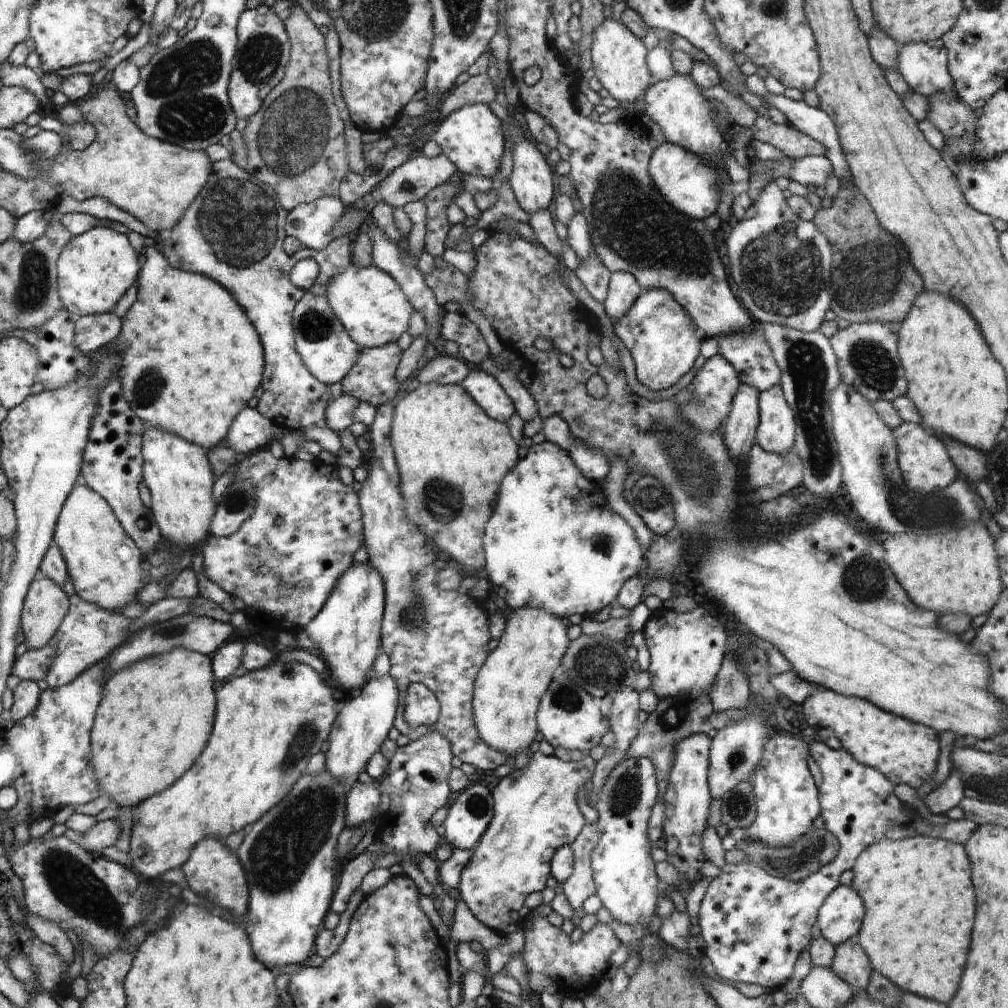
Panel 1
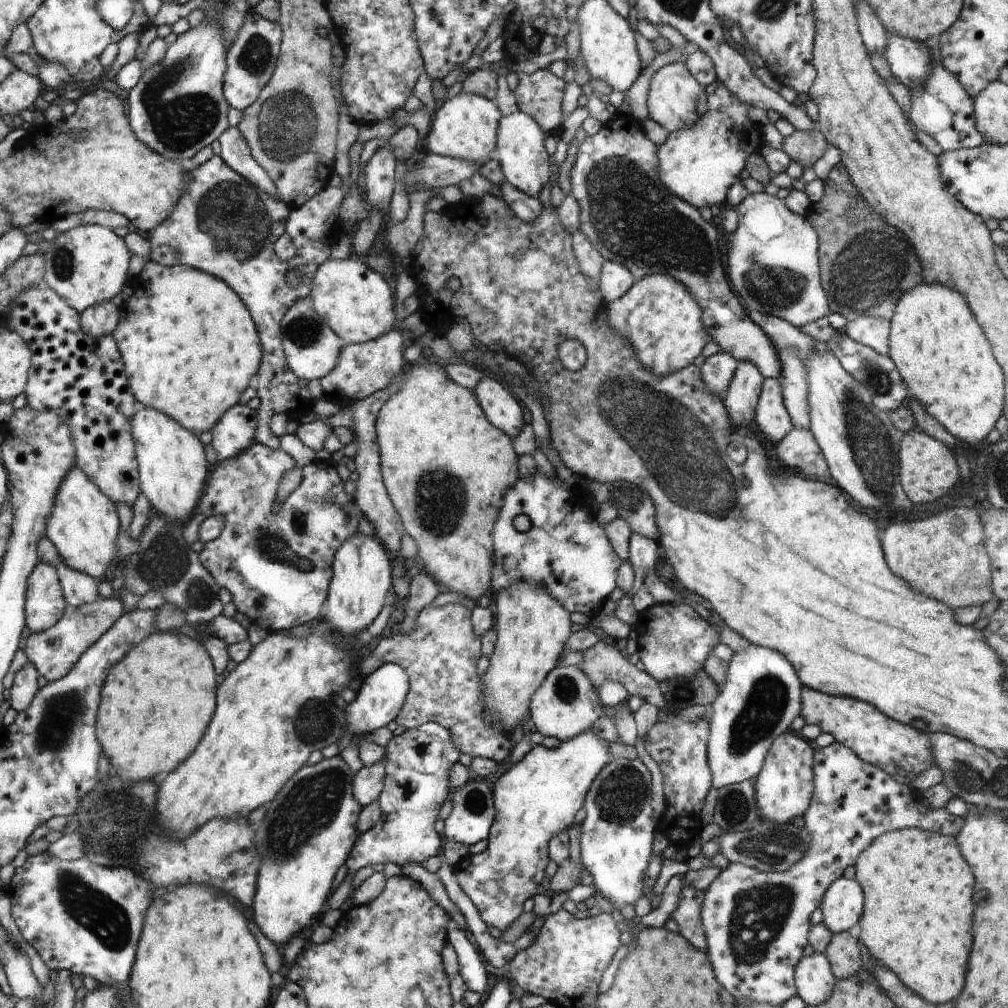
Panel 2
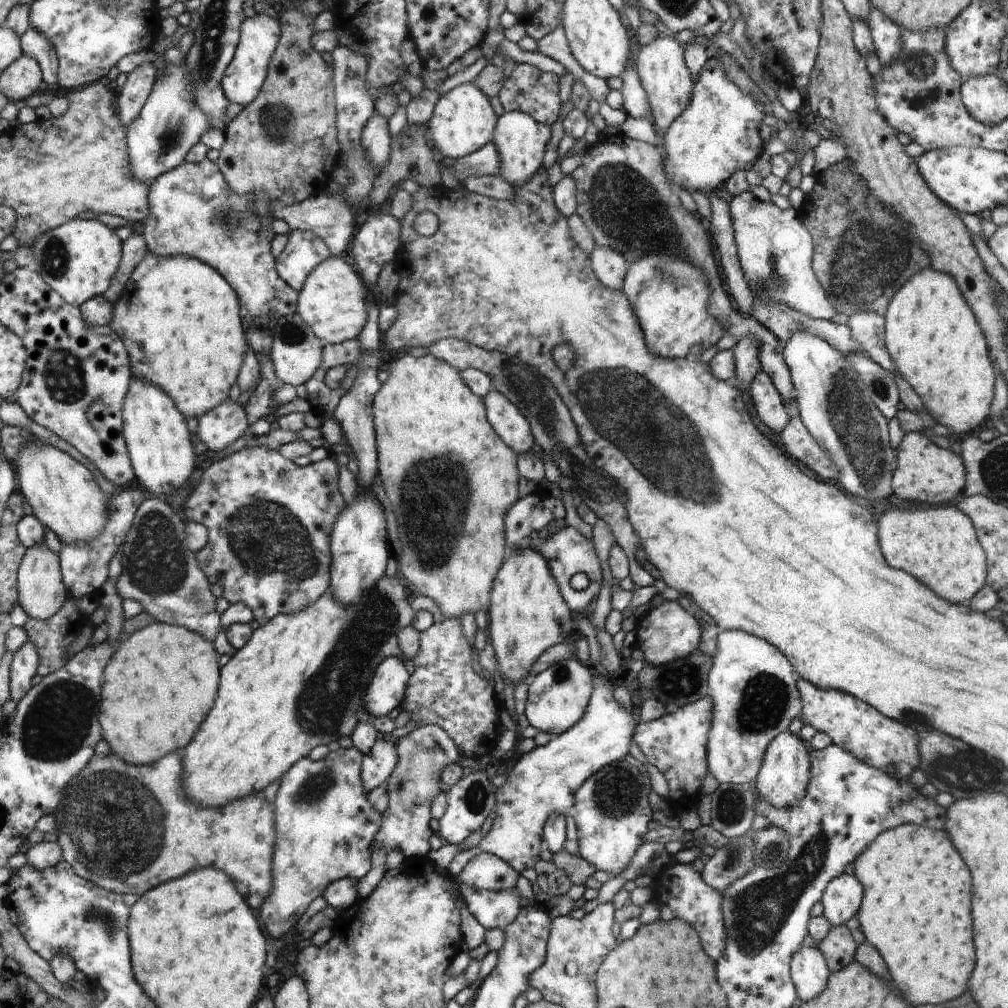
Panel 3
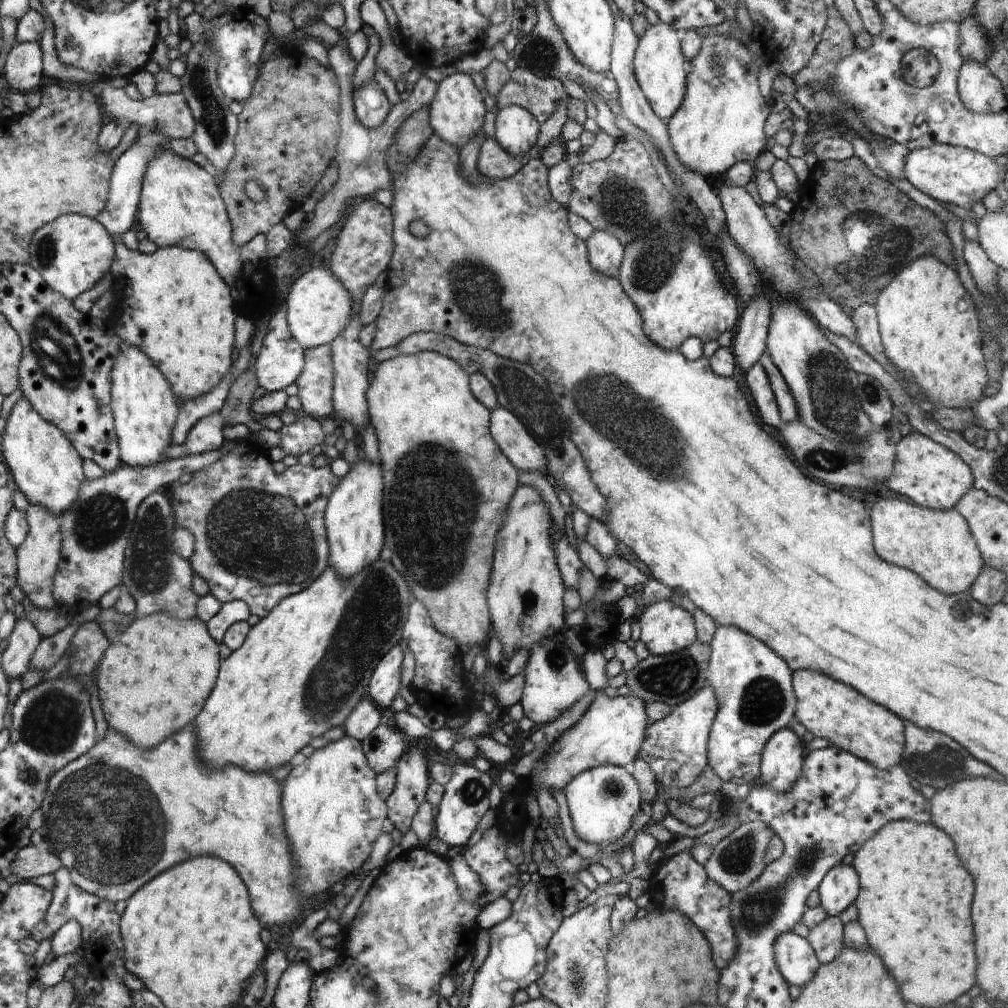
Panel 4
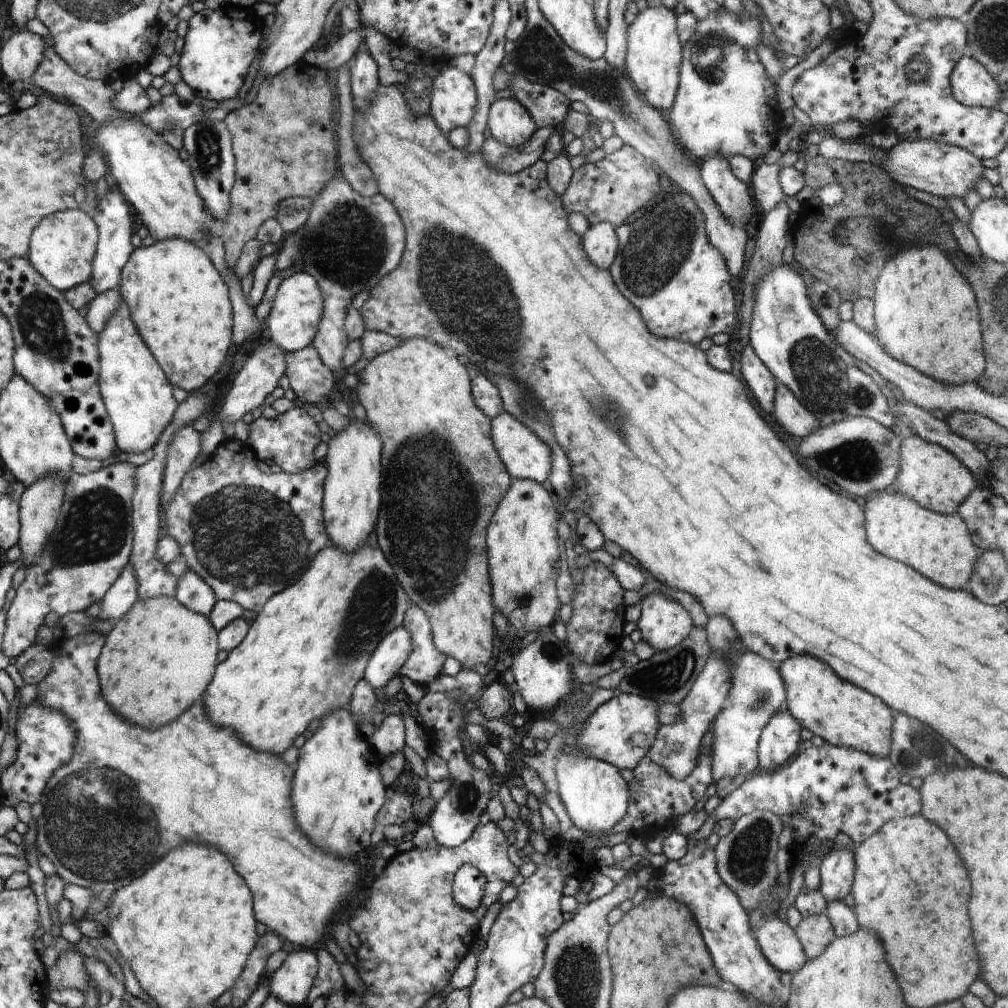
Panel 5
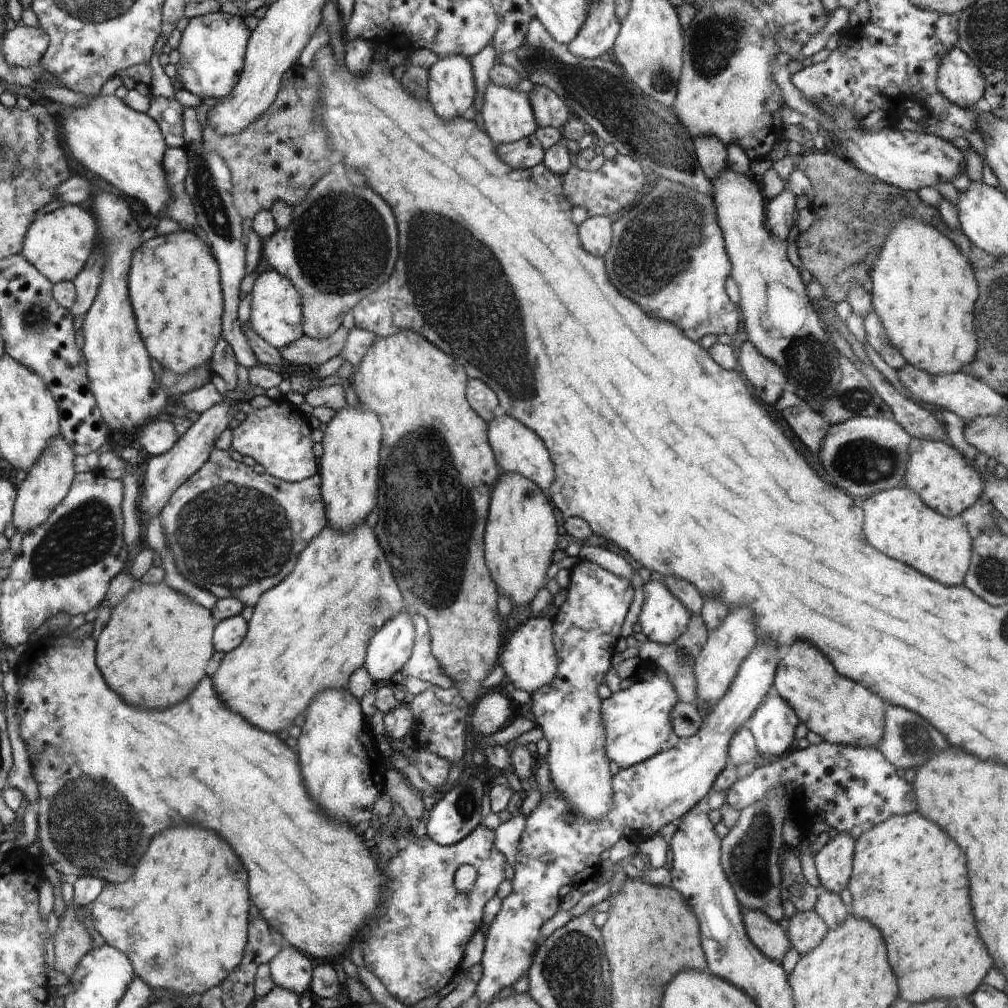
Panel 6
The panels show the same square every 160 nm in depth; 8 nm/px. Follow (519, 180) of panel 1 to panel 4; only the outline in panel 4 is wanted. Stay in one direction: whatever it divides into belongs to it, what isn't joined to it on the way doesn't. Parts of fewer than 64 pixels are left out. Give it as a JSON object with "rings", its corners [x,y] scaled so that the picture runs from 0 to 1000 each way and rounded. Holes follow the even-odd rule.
{"rings":[[[515,105],[493,108],[491,138],[508,155],[519,156],[533,145],[537,123],[529,112]]]}

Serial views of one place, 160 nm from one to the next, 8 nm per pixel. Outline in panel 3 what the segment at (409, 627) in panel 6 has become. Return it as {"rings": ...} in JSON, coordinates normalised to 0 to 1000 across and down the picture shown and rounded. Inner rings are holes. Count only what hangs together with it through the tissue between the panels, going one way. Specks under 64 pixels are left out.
{"rings":[[[386,652],[377,659],[364,690],[363,706],[372,711],[383,711],[393,698],[399,696],[405,679],[405,665],[397,653]]]}

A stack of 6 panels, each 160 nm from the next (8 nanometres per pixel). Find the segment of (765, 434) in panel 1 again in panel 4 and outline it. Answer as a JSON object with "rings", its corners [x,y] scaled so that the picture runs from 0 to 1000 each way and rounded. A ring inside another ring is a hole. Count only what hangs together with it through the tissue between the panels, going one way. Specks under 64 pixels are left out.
{"rings":[[[754,358],[748,360],[740,369],[740,377],[756,417],[764,423],[773,425],[777,423],[774,405],[763,378],[763,372]]]}

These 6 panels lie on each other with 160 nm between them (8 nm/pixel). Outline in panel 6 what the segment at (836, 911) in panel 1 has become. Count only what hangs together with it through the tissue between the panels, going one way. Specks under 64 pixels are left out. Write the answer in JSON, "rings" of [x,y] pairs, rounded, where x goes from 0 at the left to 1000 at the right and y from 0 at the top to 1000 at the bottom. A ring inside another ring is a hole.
{"rings":[[[833,825],[823,831],[808,851],[813,878],[833,886],[841,879],[847,855],[849,832]]]}

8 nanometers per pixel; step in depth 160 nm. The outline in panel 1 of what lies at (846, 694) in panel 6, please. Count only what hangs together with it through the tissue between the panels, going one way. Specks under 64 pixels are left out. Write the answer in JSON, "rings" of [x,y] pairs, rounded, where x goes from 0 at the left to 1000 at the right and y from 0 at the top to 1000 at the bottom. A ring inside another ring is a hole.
{"rings":[[[824,685],[802,690],[796,704],[803,720],[810,723],[812,733],[818,735],[829,730],[847,754],[868,762],[885,778],[901,778],[910,783],[930,767],[933,739],[931,726],[926,722],[875,704],[861,694]]]}

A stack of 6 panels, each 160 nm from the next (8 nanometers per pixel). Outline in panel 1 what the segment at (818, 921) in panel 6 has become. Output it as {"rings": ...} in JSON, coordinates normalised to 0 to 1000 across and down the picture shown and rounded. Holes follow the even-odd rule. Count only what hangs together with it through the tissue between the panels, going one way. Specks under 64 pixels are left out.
{"rings":[[[841,932],[828,939],[824,961],[847,982],[858,982],[867,962],[850,932]]]}

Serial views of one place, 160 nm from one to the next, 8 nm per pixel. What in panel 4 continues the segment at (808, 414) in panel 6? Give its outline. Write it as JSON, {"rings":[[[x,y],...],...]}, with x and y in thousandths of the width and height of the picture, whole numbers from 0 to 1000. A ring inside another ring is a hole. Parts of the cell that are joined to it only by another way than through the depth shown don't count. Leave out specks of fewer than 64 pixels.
{"rings":[[[760,349],[755,351],[753,358],[763,372],[763,378],[767,384],[771,402],[774,405],[777,421],[792,419],[794,411],[791,398],[786,392],[786,386],[783,384],[782,378],[779,376],[779,373],[776,373],[775,366],[766,359],[764,352]]]}

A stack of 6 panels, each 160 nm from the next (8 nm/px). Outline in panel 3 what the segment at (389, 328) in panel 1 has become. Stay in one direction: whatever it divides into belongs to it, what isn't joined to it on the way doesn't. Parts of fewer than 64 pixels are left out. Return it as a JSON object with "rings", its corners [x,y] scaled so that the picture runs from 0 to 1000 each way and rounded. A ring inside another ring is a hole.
{"rings":[[[329,254],[320,258],[304,276],[297,288],[295,310],[312,331],[327,341],[355,336],[366,317],[367,286],[359,282],[351,266]]]}

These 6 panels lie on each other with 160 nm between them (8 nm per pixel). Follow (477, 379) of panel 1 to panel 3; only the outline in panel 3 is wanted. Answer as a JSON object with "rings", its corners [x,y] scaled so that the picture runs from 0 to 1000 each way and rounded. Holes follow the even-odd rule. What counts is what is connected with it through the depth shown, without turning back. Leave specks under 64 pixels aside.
{"rings":[[[486,386],[479,395],[484,408],[485,420],[510,448],[524,448],[530,442],[530,436],[521,412],[494,386]]]}

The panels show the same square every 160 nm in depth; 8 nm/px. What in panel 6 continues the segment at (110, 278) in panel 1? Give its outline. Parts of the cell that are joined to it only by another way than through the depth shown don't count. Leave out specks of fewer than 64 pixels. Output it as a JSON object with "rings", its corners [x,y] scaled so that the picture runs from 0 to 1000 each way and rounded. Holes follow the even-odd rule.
{"rings":[[[66,203],[35,216],[25,235],[24,249],[21,252],[52,282],[62,278],[71,279],[85,266],[92,250],[97,246],[98,234],[96,218],[87,205]]]}

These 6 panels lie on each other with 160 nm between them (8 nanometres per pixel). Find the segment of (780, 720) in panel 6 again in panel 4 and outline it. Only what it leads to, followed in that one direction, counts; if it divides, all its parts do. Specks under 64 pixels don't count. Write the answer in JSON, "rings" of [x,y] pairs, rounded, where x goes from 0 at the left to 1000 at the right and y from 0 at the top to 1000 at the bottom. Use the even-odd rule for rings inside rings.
{"rings":[[[782,720],[772,725],[772,730],[768,730],[759,741],[755,778],[771,787],[781,787],[796,768],[799,756],[796,738]]]}

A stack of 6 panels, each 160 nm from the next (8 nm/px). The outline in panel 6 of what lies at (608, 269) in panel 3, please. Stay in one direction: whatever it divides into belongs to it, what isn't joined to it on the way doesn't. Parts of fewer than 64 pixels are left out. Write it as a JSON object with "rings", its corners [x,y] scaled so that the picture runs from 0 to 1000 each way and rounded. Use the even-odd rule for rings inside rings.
{"rings":[[[596,213],[584,214],[572,226],[577,228],[577,242],[581,242],[581,250],[589,250],[589,254],[599,254],[607,244],[607,225],[605,216]]]}

